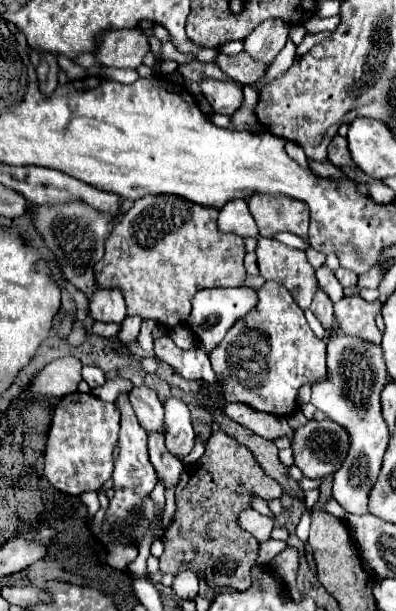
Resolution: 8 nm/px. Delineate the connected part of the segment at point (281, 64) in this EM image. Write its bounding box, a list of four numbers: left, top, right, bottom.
[252,38,296,92]

